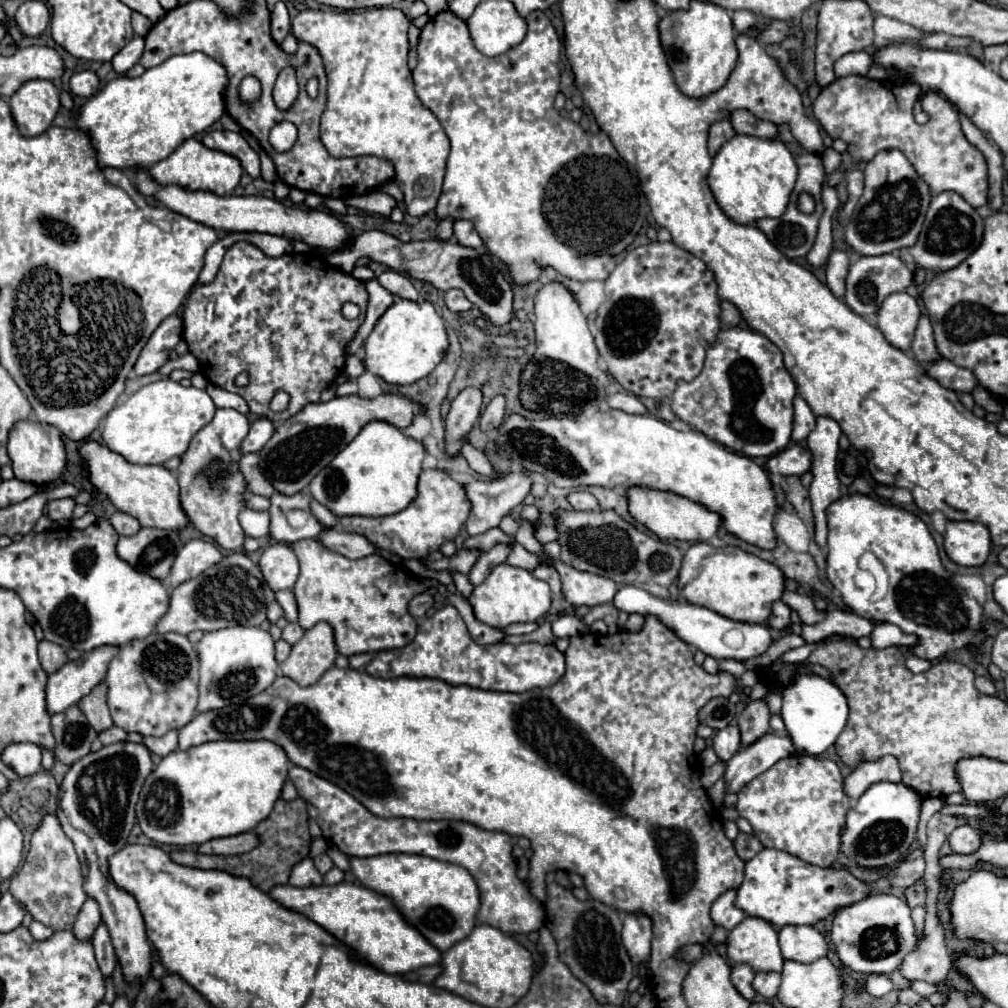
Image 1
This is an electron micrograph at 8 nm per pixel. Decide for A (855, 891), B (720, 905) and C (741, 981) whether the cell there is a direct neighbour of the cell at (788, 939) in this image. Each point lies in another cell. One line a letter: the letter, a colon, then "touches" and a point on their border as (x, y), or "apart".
A: touches (798, 924)
B: apart
C: apart

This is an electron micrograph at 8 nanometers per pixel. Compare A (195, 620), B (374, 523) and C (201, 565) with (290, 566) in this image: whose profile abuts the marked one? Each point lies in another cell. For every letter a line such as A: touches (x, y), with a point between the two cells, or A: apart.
A: touches (264, 577)
B: apart
C: apart

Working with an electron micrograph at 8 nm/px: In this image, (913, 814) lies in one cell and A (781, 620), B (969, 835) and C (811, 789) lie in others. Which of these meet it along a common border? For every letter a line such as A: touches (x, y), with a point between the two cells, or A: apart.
A: apart
B: apart
C: touches (845, 825)

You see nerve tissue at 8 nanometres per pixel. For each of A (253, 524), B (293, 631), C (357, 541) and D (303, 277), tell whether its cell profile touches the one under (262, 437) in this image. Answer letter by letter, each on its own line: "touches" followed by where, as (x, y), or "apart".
A: apart
B: apart
C: apart
D: touches (267, 418)

